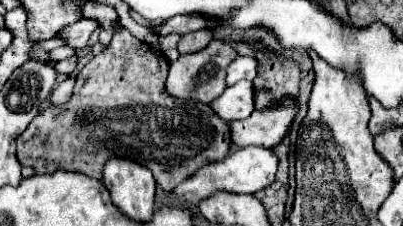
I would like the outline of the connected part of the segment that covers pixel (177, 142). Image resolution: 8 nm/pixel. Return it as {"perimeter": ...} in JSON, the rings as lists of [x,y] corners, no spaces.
{"perimeter":[[[117,29],[111,43],[103,53],[93,57],[77,75],[71,99],[65,105],[53,105],[47,101],[45,109],[29,123],[29,127],[17,139],[17,159],[21,165],[33,167],[35,173],[53,173],[55,169],[81,171],[93,179],[103,177],[103,165],[111,157],[131,159],[147,167],[157,187],[169,193],[183,179],[191,177],[207,163],[225,159],[231,149],[229,129],[209,105],[185,103],[165,93],[165,79],[169,71],[167,57],[151,45],[139,41],[129,31]]]}

